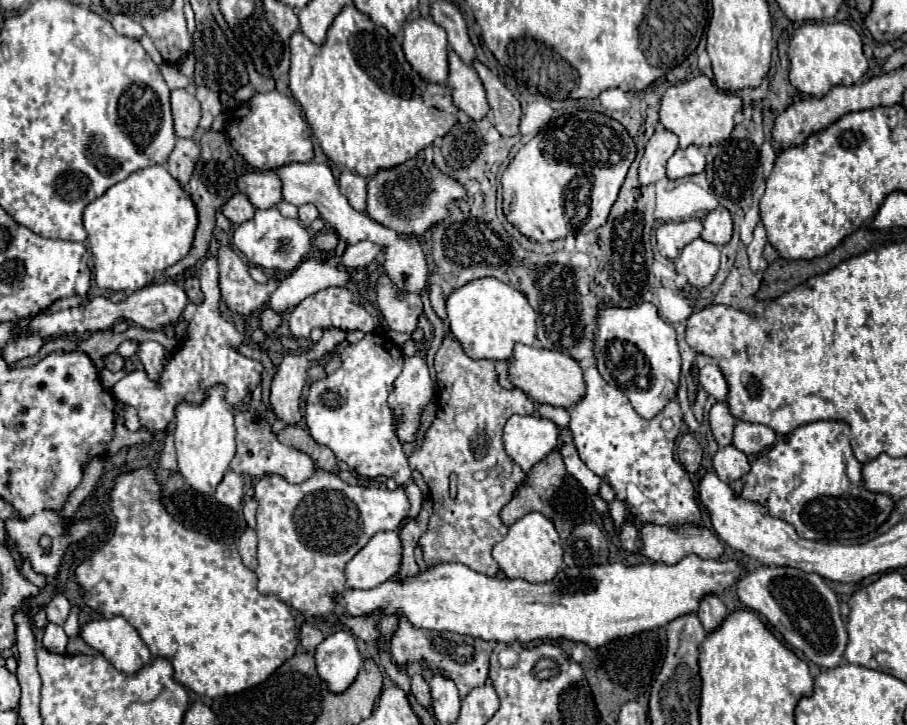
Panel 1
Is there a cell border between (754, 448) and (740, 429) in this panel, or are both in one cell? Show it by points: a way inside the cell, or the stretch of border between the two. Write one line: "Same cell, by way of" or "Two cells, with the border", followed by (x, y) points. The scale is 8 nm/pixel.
Same cell, by way of (743, 441)

